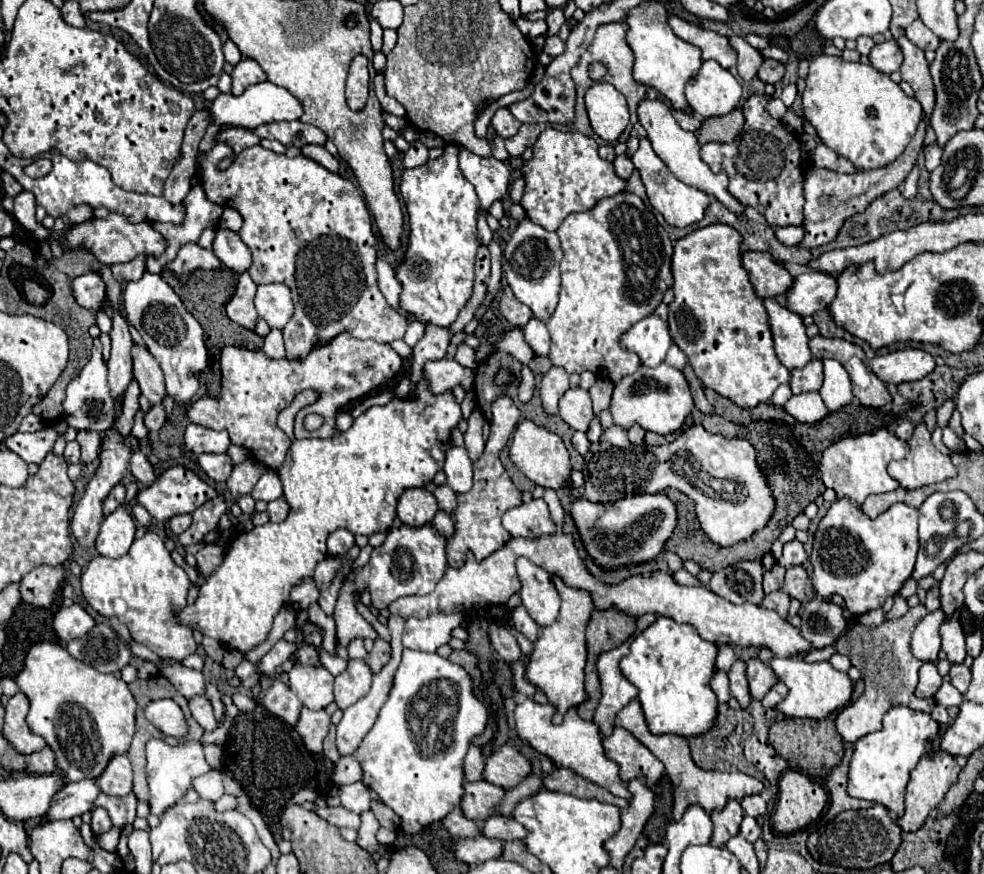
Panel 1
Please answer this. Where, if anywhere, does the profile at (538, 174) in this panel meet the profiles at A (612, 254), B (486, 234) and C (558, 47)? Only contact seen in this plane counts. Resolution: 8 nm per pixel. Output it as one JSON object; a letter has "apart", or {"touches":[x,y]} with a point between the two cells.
{"A":{"touches":[591,208]},"B":"apart","C":"apart"}

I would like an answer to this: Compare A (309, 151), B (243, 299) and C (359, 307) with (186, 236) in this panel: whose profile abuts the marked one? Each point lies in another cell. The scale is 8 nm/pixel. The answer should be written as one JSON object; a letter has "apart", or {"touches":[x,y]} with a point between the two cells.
{"A":"apart","B":"apart","C":{"touches":[208,198]}}

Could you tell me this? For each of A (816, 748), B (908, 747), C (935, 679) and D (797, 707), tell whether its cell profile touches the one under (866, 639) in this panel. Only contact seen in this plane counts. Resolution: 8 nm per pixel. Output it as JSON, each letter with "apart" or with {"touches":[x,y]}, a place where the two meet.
{"A":{"touches":[836,728]},"B":{"touches":[884,715]},"C":{"touches":[917,684]},"D":{"touches":[844,705]}}

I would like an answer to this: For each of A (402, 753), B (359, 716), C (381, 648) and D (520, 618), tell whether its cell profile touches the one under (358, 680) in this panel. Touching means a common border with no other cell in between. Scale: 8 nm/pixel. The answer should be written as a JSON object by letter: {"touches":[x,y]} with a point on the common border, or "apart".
{"A":"apart","B":{"touches":[361,696]},"C":{"touches":[369,667]},"D":"apart"}

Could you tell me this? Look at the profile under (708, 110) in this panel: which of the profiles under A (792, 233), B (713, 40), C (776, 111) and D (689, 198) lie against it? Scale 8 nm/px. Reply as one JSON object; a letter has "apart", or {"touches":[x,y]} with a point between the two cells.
{"A":"apart","B":{"touches":[719,64]},"C":"apart","D":"apart"}

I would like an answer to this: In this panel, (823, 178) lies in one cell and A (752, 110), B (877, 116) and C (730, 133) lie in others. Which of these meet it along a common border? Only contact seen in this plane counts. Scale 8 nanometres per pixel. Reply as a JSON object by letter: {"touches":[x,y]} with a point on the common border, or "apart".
{"A":{"touches":[803,197]},"B":{"touches":[899,156]},"C":"apart"}

